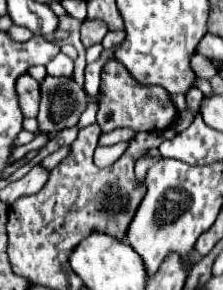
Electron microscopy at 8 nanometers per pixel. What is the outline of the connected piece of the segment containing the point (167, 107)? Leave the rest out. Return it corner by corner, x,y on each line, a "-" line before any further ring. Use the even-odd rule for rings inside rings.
109,60
101,72
101,98
97,124
103,132
111,132
115,128
131,128
135,132
163,132
173,126
177,118
177,108
171,102
167,90
163,86
147,86
137,82
131,72
117,60

